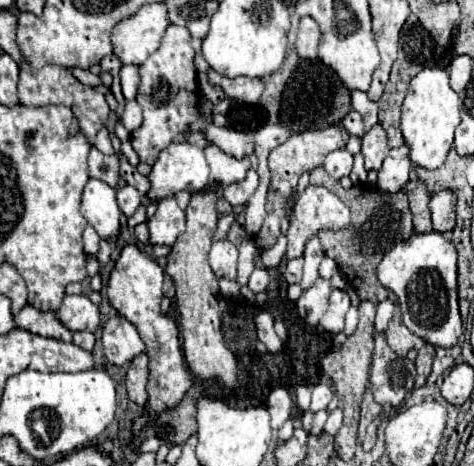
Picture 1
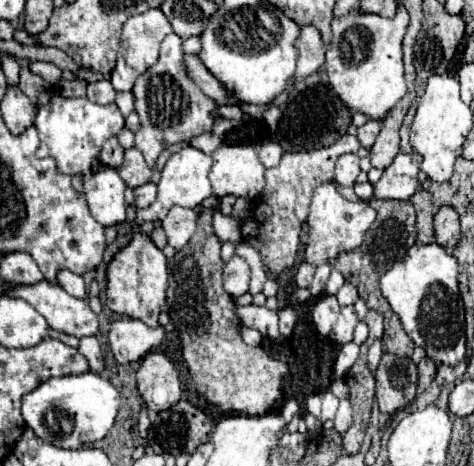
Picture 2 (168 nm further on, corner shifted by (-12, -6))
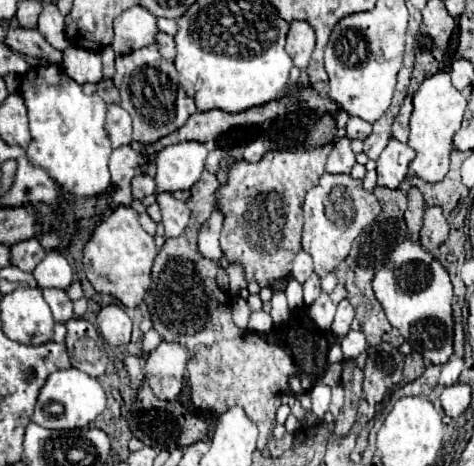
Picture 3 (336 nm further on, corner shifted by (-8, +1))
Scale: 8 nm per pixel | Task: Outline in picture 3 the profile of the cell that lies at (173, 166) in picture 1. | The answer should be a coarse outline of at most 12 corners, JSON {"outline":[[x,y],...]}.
{"outline":[[196,141],[156,157],[156,191],[188,191],[208,149]]}

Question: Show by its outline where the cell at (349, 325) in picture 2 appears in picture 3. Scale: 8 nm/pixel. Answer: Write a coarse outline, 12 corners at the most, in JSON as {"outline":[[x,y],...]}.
{"outline":[[348,299],[338,303],[332,323],[334,335],[344,337],[354,319]]}

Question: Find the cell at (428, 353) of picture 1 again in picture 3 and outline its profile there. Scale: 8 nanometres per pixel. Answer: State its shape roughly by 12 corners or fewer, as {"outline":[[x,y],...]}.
{"outline":[[420,353],[404,357],[404,383],[410,383],[426,369]]}

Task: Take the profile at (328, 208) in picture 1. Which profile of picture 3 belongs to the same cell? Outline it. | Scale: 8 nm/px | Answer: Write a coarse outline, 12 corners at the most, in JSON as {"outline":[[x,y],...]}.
{"outline":[[360,179],[306,193],[302,249],[324,277],[380,213]]}

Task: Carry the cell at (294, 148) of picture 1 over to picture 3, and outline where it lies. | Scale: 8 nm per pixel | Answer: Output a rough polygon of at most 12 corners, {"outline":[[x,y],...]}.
{"outline":[[332,145],[234,163],[222,251],[270,287],[302,249]]}

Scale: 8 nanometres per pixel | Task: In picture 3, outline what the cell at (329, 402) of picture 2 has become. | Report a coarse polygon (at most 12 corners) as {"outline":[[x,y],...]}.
{"outline":[[316,383],[308,391],[312,413],[322,419],[330,403],[330,387]]}

